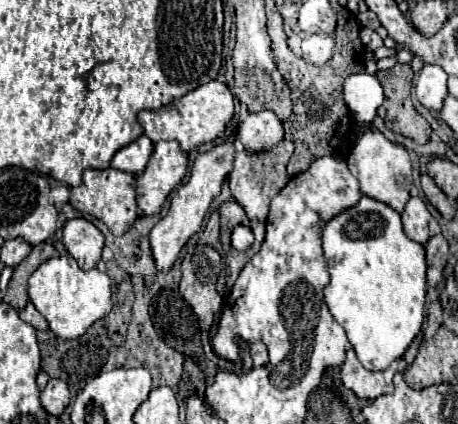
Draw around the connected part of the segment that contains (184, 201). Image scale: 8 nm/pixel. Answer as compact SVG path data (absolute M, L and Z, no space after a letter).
M230 134L230 138L226 142L210 148L208 152L202 152L196 158L196 162L192 164L188 182L174 192L174 196L170 200L168 214L150 230L150 250L152 250L152 258L154 258L158 272L168 272L174 266L182 246L202 228L204 216L210 208L210 202L220 194L222 182L232 170L234 152L236 152L234 144L236 144L236 138L234 138L234 134Z

